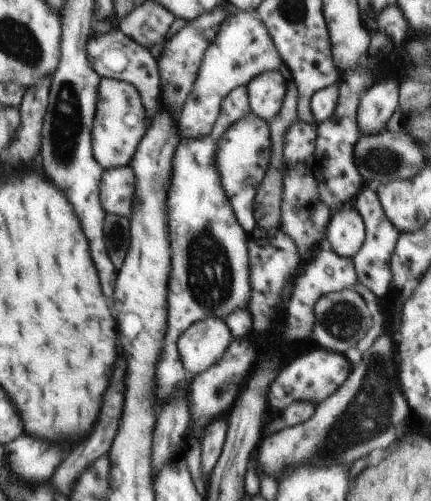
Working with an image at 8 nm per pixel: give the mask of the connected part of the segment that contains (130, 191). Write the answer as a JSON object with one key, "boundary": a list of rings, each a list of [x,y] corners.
{"boundary":[[[130,166],[106,169],[101,176],[100,198],[106,212],[130,216],[134,200],[134,172]]]}

